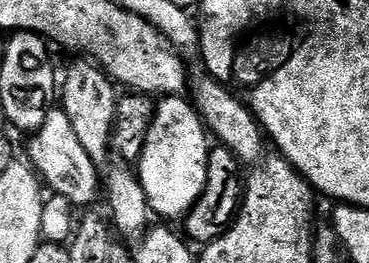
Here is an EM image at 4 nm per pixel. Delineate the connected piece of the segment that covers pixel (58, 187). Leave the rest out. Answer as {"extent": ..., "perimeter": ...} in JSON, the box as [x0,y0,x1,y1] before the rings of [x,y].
{"extent":[29,109,101,209],"perimeter":[[[53,109],[47,114],[47,119],[38,131],[30,136],[31,139],[31,159],[29,163],[37,172],[40,180],[45,181],[46,186],[52,192],[61,197],[65,197],[71,202],[72,208],[87,209],[92,206],[91,203],[95,198],[101,195],[101,171],[96,167],[95,162],[89,157],[89,153],[85,149],[85,145],[81,145],[81,141],[77,141],[77,133],[73,133],[73,125],[69,125],[69,117],[61,109]]]}

